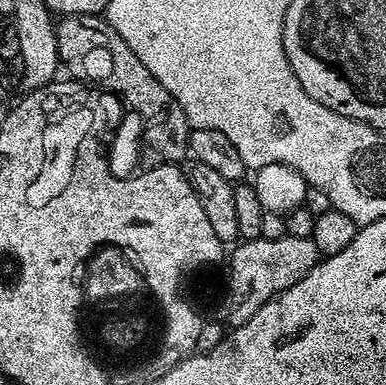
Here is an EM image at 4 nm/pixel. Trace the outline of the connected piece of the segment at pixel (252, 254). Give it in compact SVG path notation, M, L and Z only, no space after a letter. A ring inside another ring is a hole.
M285 236L279 239L265 239L258 237L252 241L240 240L230 250L227 265L227 276L225 283L231 286L231 293L227 295L224 317L227 320L224 326L234 327L253 319L269 299L284 293L293 283L305 279L309 271L321 260L317 251L317 243L313 243L311 237L297 239L296 237ZM231 257L231 262L230 261Z

